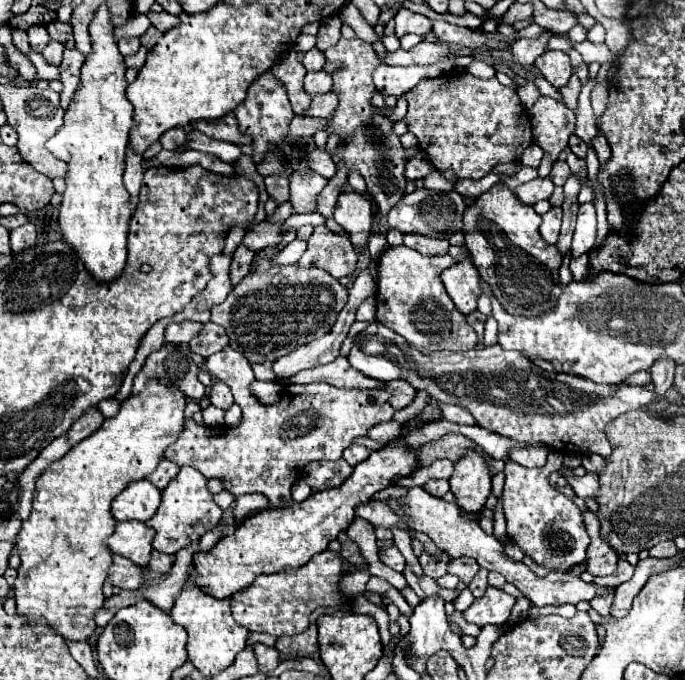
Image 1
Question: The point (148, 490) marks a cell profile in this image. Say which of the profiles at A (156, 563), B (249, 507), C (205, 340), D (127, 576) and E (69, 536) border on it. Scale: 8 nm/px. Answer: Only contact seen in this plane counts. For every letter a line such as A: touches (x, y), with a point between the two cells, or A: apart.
A: apart
B: apart
C: apart
D: apart
E: touches (118, 495)

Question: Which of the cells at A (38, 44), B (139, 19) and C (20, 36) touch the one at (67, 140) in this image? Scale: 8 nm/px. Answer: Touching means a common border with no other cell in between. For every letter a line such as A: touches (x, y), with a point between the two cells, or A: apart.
A: apart
B: touches (113, 35)
C: apart

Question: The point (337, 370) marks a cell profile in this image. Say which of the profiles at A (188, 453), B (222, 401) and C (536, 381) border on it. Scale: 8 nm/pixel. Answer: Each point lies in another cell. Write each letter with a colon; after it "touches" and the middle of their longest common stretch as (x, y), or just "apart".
A: touches (333, 385)
B: apart
C: touches (362, 372)

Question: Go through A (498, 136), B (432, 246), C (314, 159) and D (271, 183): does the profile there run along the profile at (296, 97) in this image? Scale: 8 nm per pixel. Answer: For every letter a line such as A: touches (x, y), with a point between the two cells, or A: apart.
A: apart
B: apart
C: apart
D: apart

